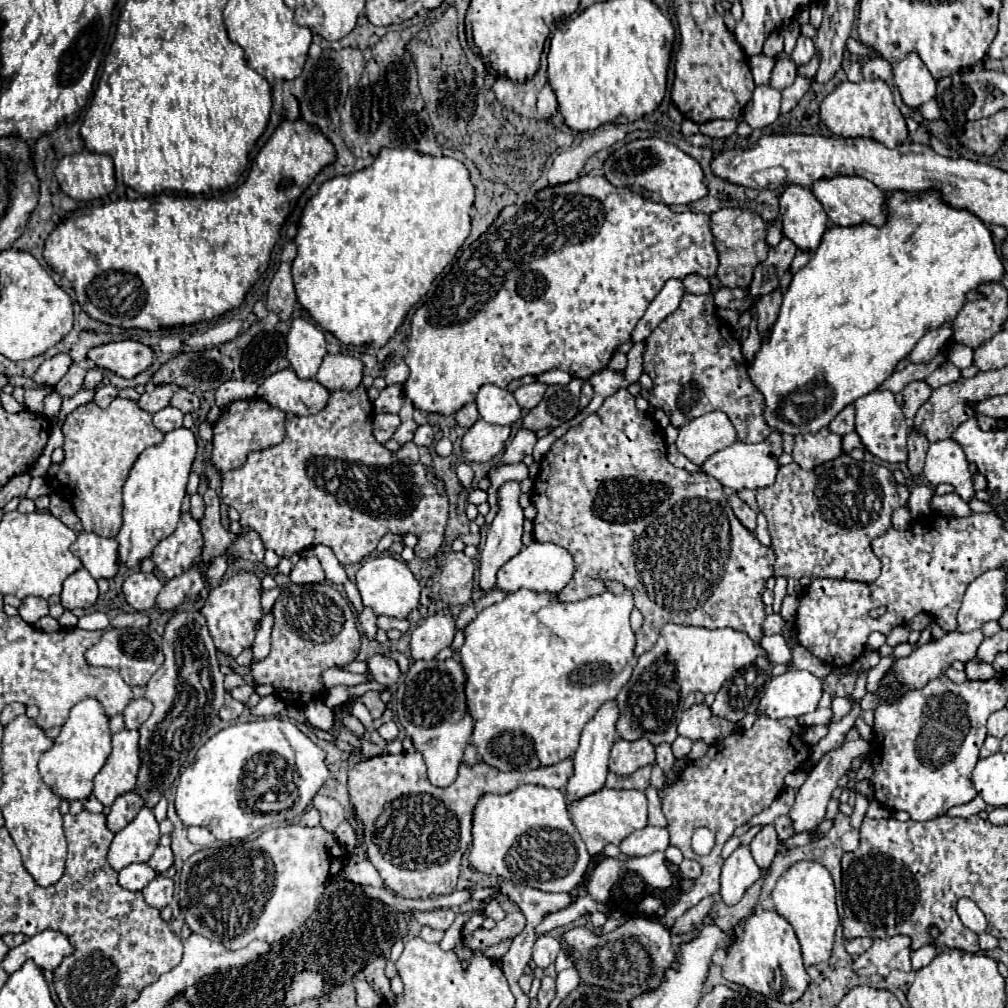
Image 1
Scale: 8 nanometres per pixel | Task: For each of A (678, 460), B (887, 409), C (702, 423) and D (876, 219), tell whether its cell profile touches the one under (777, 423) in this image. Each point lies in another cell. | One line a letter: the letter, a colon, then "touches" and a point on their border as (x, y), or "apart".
A: apart
B: touches (865, 395)
C: apart
D: touches (867, 221)

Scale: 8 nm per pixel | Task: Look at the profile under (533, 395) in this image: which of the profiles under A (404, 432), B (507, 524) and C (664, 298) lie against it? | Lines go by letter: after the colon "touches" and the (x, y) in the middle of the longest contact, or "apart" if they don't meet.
A: apart
B: apart
C: apart

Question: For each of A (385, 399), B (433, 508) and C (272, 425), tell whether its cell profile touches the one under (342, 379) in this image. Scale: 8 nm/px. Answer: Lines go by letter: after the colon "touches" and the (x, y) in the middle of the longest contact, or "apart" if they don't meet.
A: apart
B: touches (346, 390)
C: apart

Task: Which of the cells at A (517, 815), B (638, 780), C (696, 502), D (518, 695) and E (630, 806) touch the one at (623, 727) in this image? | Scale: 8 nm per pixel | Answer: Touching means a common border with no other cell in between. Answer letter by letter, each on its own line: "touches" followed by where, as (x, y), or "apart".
A: apart
B: apart
C: touches (702, 627)
D: touches (628, 678)
E: apart

